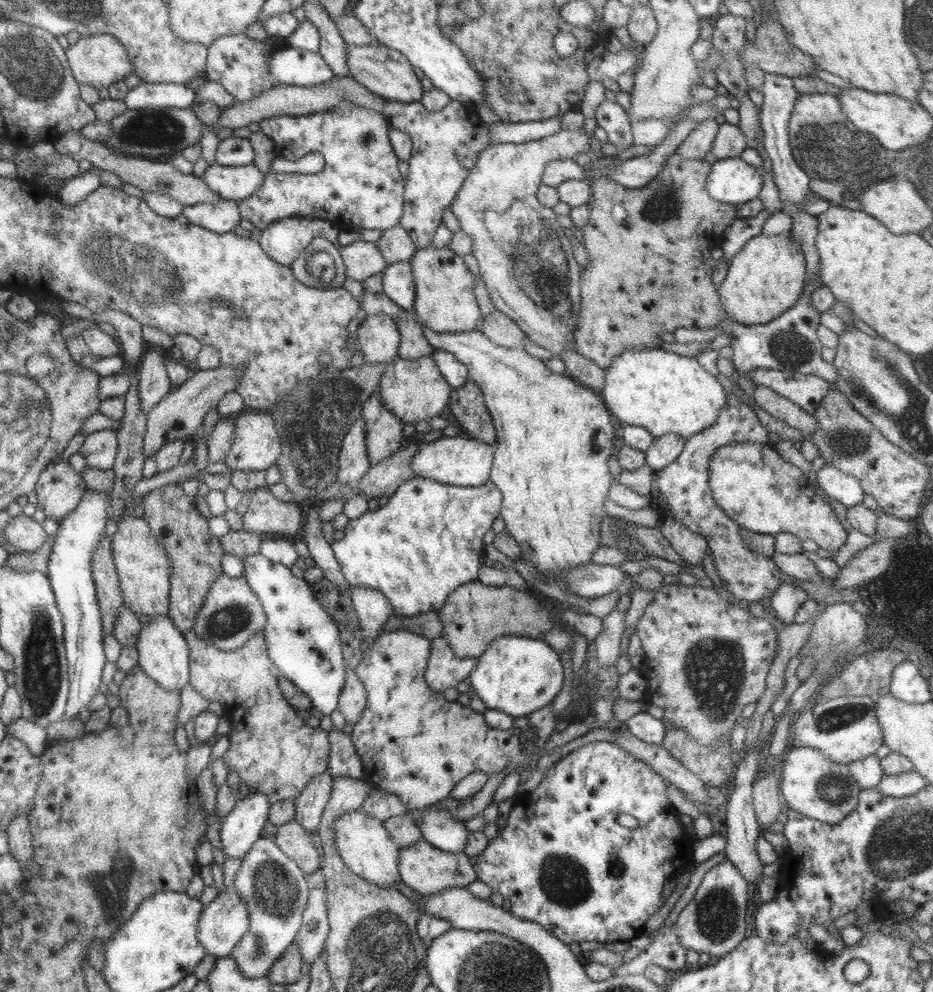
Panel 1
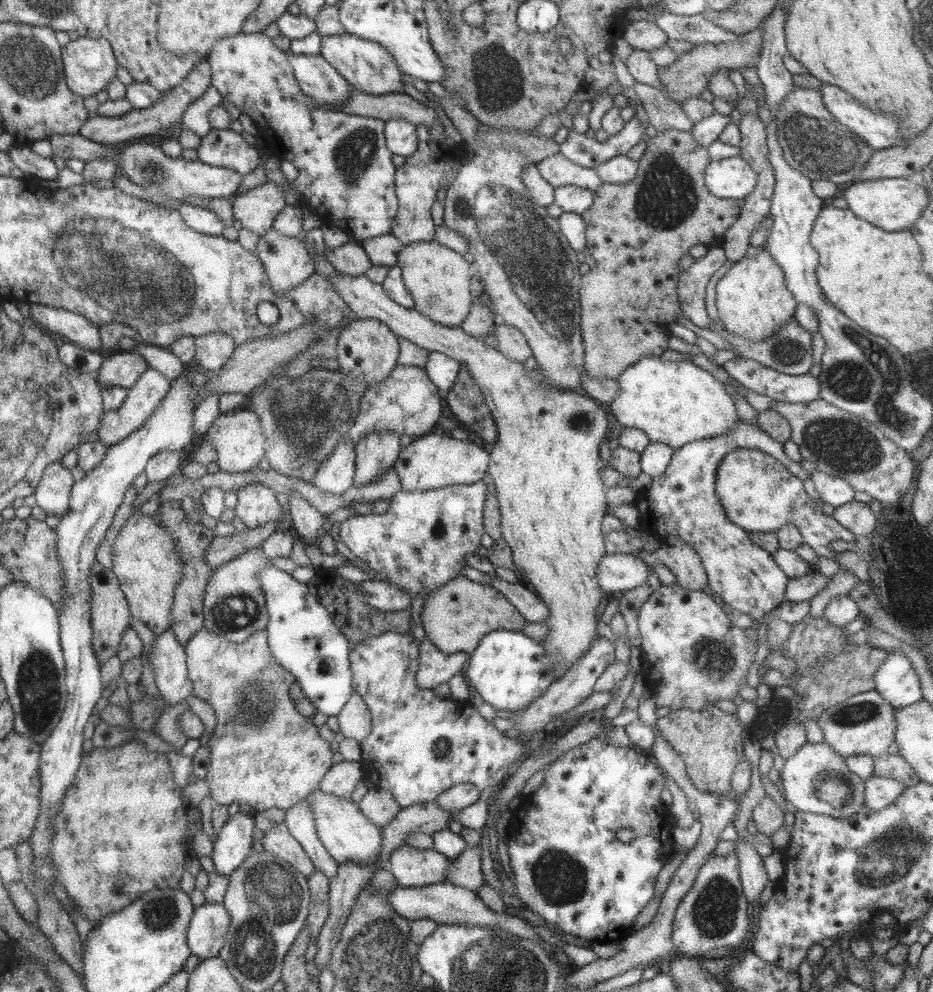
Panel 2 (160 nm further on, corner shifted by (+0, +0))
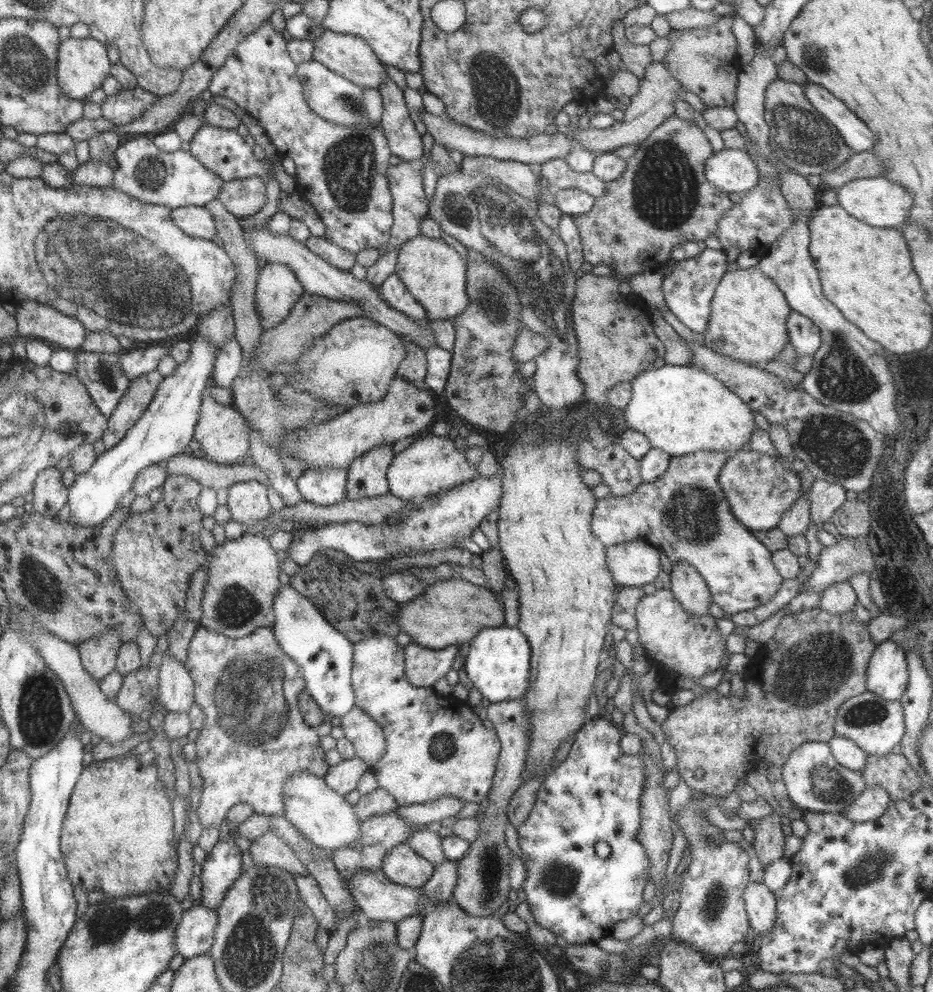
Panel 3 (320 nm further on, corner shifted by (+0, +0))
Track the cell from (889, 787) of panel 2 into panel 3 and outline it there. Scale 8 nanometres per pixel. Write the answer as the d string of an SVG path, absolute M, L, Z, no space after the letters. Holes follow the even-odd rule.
M882 787L866 788L860 796L842 812L842 815L854 822L874 821L884 815L890 805L890 795Z

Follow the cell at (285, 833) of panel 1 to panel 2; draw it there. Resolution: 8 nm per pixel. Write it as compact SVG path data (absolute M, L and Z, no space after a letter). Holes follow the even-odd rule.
M283 822L276 824L264 834L262 846L264 851L299 869L305 877L309 877L316 871L314 861L307 855L303 846L291 836L290 830Z

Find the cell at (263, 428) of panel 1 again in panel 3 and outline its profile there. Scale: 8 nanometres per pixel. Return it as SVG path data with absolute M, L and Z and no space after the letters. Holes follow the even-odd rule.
M208 387L208 392L204 392L203 408L201 410L200 421L198 423L198 427L196 428L196 441L198 441L198 443L201 444L201 449L206 453L205 455L206 459L210 459L211 461L217 462L218 464L227 464L227 465L242 464L244 463L244 459L246 458L246 456L247 455L250 456L251 424L247 420L247 418L243 416L243 413L240 413L238 409L236 409L234 406L220 404L219 401L217 401L215 397L213 397L210 394L210 387Z

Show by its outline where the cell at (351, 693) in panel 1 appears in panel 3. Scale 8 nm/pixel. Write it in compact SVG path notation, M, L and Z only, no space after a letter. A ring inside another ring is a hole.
M355 706L347 715L342 716L340 726L344 729L346 740L354 745L356 757L360 757L369 768L379 763L387 751L387 739L381 725L362 708Z

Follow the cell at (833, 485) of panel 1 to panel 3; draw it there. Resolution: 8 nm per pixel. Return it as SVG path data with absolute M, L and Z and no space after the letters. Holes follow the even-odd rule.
M815 480L809 490L811 524L820 526L831 521L834 511L846 500L846 489L839 484Z

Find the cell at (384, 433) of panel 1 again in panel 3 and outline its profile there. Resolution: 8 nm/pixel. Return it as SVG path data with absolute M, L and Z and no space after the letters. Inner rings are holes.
M385 444L350 463L345 498L358 500L386 495L389 492L387 470L394 455L392 444Z

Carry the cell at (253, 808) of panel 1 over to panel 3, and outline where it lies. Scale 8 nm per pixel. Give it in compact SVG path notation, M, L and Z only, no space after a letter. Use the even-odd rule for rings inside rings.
M234 837L227 842L218 842L208 853L202 864L202 902L208 909L217 910L231 886L240 878L242 871L242 852L234 844Z

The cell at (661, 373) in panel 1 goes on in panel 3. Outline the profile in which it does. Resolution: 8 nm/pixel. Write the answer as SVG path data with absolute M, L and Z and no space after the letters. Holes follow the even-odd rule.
M665 365L638 374L632 383L632 396L628 406L622 411L631 430L644 434L651 448L660 449L671 457L686 456L698 451L736 450L740 451L756 431L753 410L735 392L724 386L708 372L690 366Z

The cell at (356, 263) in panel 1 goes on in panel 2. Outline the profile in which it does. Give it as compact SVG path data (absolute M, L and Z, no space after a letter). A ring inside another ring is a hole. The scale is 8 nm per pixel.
M356 242L331 249L326 247L325 256L337 271L353 277L364 275L374 265L369 261L366 251Z

